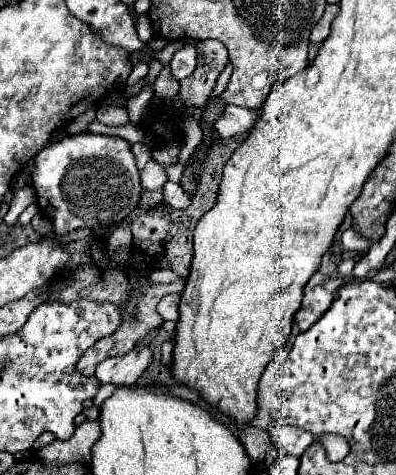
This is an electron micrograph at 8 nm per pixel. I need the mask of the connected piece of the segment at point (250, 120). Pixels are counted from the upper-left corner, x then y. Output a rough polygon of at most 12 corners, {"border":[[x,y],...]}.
{"border":[[229,104],[215,128],[221,138],[249,130],[257,120],[253,110]]}

